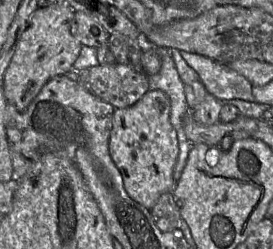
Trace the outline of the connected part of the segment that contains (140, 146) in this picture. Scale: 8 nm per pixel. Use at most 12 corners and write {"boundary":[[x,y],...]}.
{"boundary":[[170,100],[115,108],[109,152],[149,211],[175,187]]}

